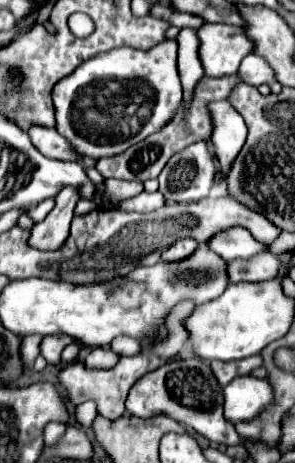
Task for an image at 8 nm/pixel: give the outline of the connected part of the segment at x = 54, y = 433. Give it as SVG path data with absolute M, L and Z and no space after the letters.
M50 422L50 424L46 426L46 430L44 430L44 442L46 442L48 446L56 446L56 444L62 440L64 432L66 432L66 426L64 426L64 424L60 424L60 422Z

